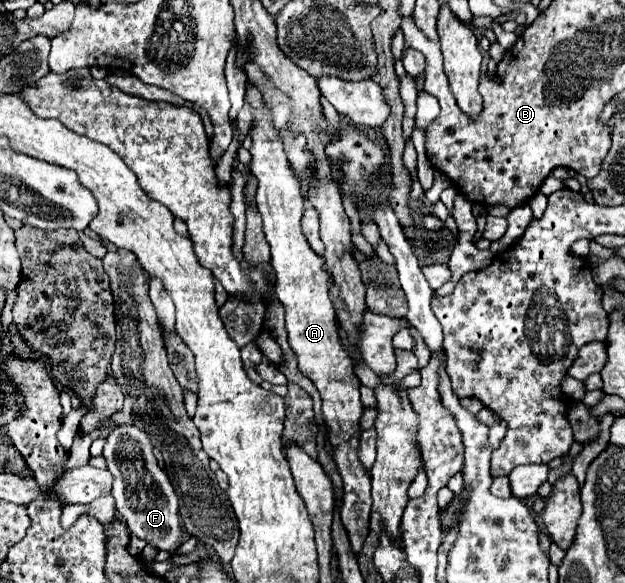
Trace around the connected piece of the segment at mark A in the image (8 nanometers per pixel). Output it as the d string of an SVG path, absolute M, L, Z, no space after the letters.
M249 84L245 102L253 108L251 120L251 174L257 178L257 208L263 216L263 232L271 246L271 266L275 270L277 298L285 306L285 324L289 332L289 344L299 360L299 372L307 376L321 394L323 416L329 430L329 442L333 444L333 456L337 470L343 478L343 506L339 510L341 522L349 534L351 550L357 554L369 530L371 512L371 478L359 462L359 418L363 404L359 396L359 380L353 374L349 354L339 344L337 314L329 300L329 274L323 270L323 258L317 256L301 232L301 218L305 212L305 200L301 184L283 150L283 140L273 124L273 116L265 108L263 94Z

